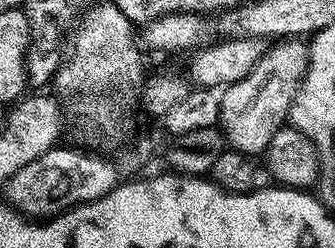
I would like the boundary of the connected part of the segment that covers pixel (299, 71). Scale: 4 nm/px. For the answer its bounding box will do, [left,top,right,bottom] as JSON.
[218,38,310,156]

